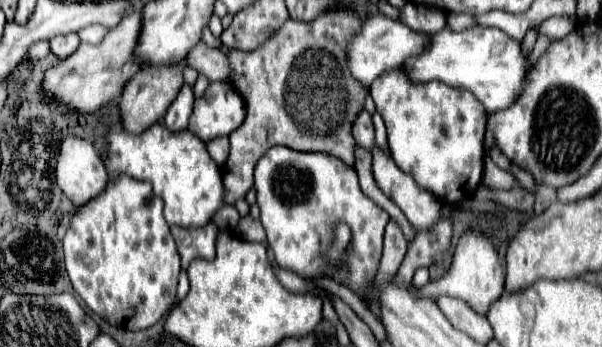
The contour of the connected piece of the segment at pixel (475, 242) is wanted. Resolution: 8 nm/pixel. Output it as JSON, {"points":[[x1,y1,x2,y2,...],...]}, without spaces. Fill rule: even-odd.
{"points":[[466,232,456,246,456,254,454,254,452,266,446,272,446,276,442,276,436,282,430,282,422,290,416,288,416,292,420,296,430,296,430,298,438,298,438,296,446,294,446,296,464,300,472,310,486,316,488,308,504,294,504,276,506,276,504,266,498,258,498,252,492,246,492,242,486,236,482,236,480,232]]}

